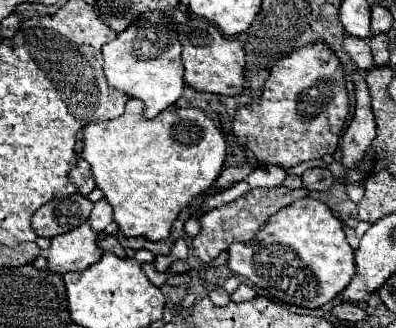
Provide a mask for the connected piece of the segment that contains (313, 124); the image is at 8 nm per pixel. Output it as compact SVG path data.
M310 42L292 54L280 58L270 70L270 78L266 80L264 92L250 106L238 108L232 130L242 148L248 148L258 164L274 164L282 168L292 168L300 162L316 160L326 154L334 154L338 146L340 130L350 114L350 98L346 90L346 74L340 58L322 42Z

